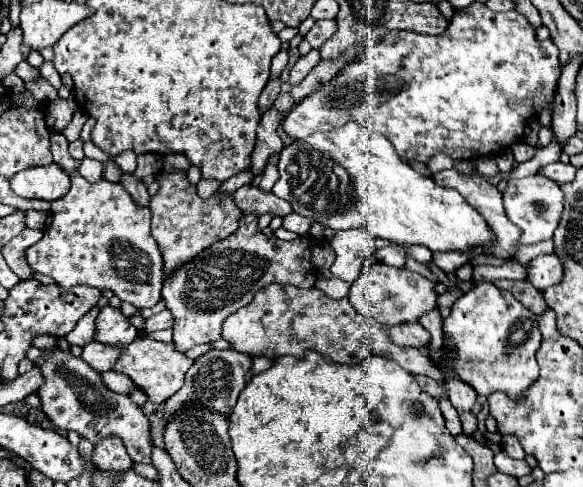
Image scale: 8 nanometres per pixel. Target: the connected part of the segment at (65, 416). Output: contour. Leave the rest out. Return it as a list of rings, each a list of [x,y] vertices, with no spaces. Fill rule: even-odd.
[[[56,349],[56,353],[48,361],[36,365],[42,369],[46,379],[46,383],[38,389],[42,411],[58,429],[76,431],[92,443],[98,443],[98,439],[106,435],[118,435],[124,441],[126,451],[134,463],[150,463],[150,423],[142,409],[134,405],[128,395],[118,395],[106,389],[98,371],[94,371],[80,357],[74,357],[60,349]]]

